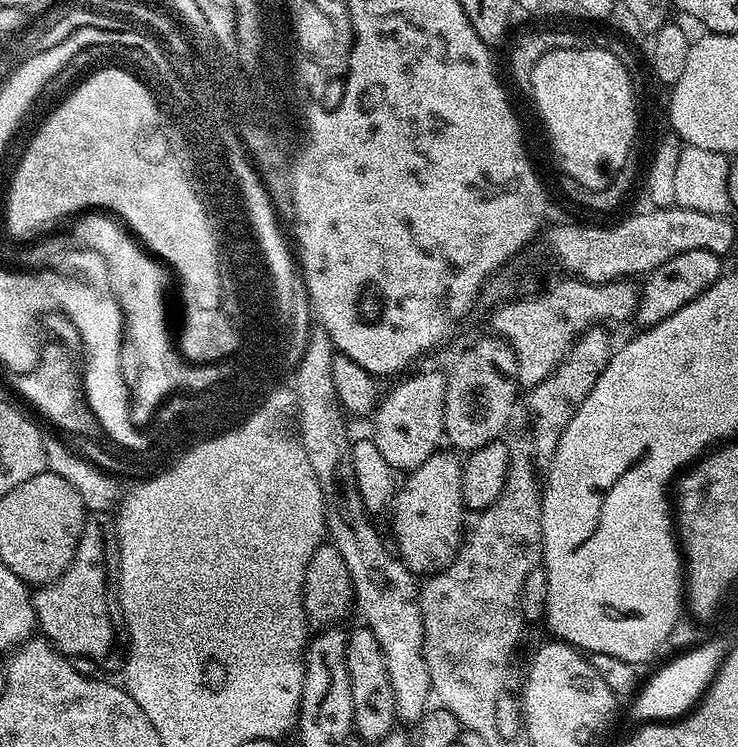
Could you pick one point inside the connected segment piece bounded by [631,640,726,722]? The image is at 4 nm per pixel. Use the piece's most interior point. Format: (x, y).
(671, 691)

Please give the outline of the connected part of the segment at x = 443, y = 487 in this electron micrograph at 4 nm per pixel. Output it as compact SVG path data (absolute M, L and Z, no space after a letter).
M437 450L433 456L426 458L426 462L422 462L422 466L411 469L405 475L408 477L395 489L390 504L392 532L396 535L395 551L413 574L424 578L450 566L460 550L462 533L466 528L462 460L455 451L444 451Z

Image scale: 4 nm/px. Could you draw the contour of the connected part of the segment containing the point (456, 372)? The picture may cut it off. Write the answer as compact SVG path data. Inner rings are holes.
M492 334L457 358L448 376L444 411L444 434L447 443L453 444L449 444L453 449L467 454L505 435L504 427L516 404L517 374L518 362L514 350L505 340Z

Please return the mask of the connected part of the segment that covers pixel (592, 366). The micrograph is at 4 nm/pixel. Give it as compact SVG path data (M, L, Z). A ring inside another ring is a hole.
M604 326L587 328L577 340L572 343L572 349L562 358L560 365L527 393L528 412L532 415L532 436L530 435L530 447L532 455L537 461L551 461L553 454L558 450L558 442L570 426L570 418L586 402L586 394L594 390L594 382L606 370L609 360L612 359L614 343L608 337L609 329Z

